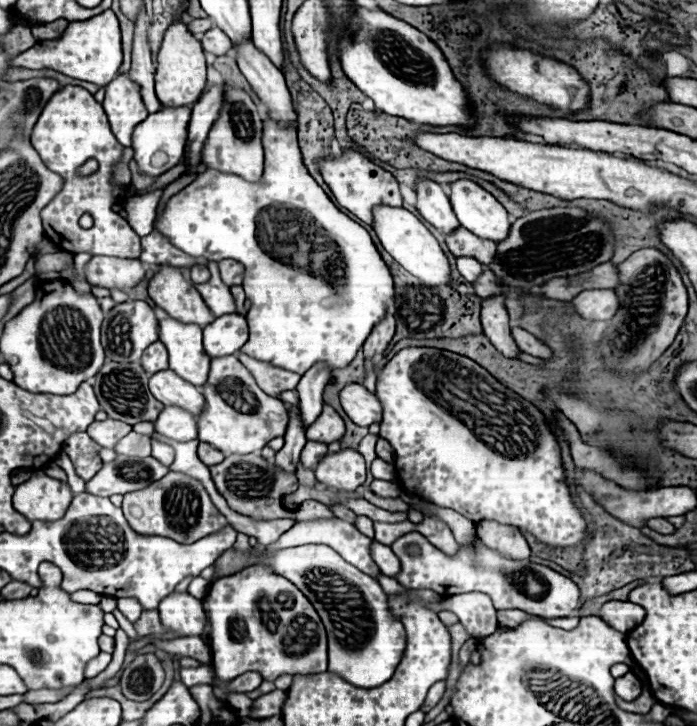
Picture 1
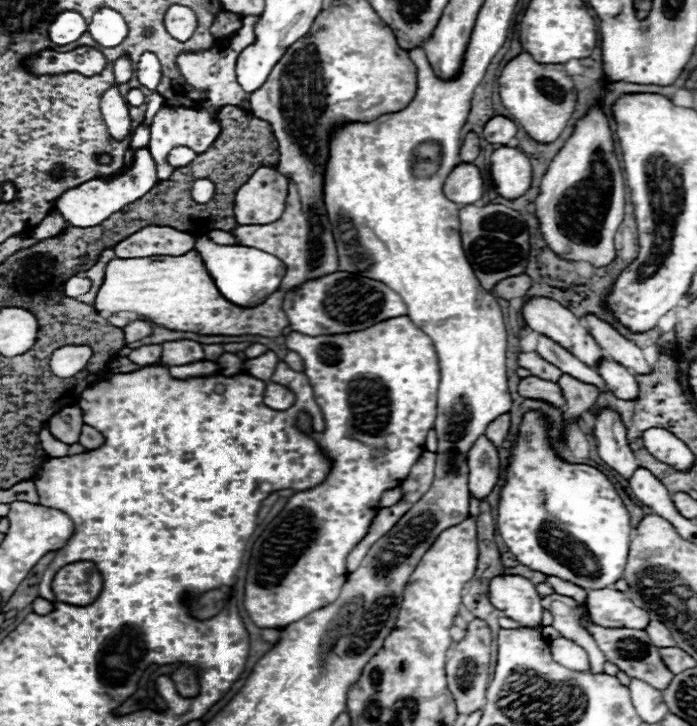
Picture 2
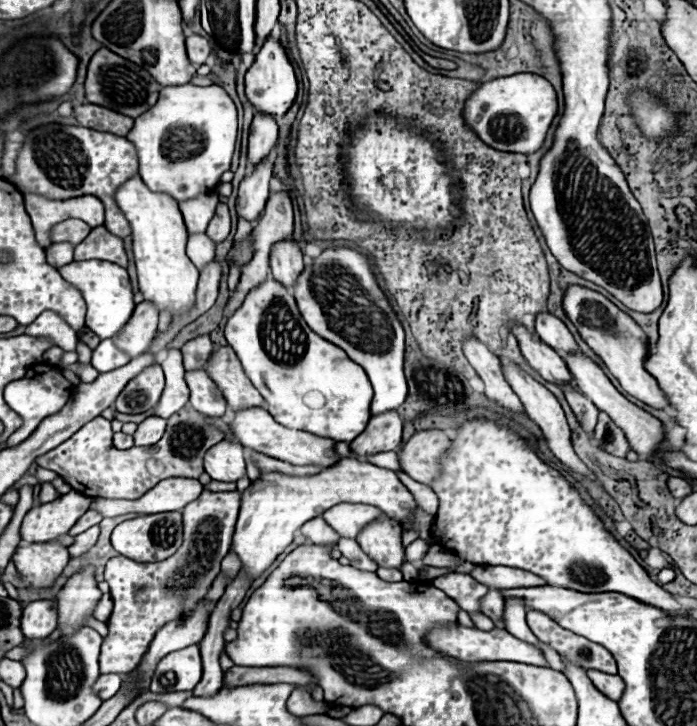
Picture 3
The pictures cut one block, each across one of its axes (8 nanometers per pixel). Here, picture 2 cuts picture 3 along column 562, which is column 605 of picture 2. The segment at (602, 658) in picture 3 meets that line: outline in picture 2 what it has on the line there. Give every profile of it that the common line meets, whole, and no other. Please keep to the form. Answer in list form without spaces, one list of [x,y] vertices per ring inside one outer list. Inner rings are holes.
[[[584,610],[584,620],[582,624],[590,630],[590,634],[594,636],[596,644],[600,646],[600,650],[604,652],[606,660],[616,664],[622,672],[626,672],[630,678],[636,678],[636,680],[642,680],[646,684],[650,684],[652,688],[656,690],[664,690],[670,682],[672,682],[672,672],[668,672],[668,668],[664,666],[664,662],[660,660],[660,654],[658,654],[658,648],[650,642],[646,630],[644,632],[636,632],[636,630],[630,630],[630,628],[600,628],[596,624],[590,622],[586,610]]]

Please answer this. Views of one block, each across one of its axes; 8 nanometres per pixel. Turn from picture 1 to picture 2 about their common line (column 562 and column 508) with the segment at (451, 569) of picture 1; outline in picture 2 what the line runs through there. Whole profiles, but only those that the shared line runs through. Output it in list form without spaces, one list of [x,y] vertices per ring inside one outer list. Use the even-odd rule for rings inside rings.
[[[498,576],[490,582],[490,602],[522,626],[542,626],[542,596],[522,576]]]

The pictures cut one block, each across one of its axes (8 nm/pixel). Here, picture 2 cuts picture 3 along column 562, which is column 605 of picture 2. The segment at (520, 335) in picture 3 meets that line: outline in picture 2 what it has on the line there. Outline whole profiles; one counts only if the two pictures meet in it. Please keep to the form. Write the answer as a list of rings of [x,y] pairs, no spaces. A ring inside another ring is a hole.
[[[604,360],[598,368],[598,374],[604,378],[606,388],[620,400],[636,400],[638,398],[638,382],[636,378],[620,364]]]

